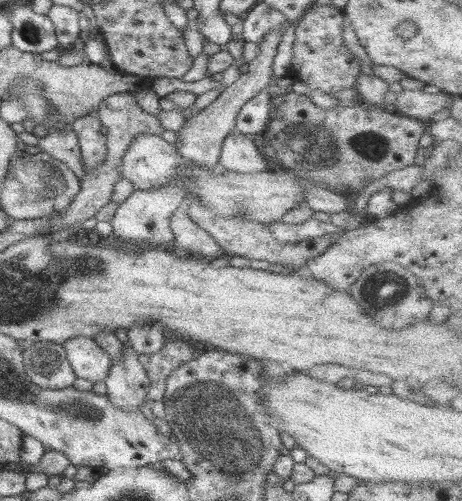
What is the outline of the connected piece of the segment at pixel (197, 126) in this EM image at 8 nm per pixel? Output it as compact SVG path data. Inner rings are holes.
M273 28L269 30L265 36L263 36L263 42L259 43L260 48L259 55L255 56L253 60L247 64L247 72L239 77L239 82L232 83L231 86L227 86L221 91L220 97L218 97L210 106L207 106L204 110L200 111L196 115L186 119L186 123L178 131L178 141L174 144L176 151L186 160L190 160L195 166L204 166L204 168L214 168L217 162L220 162L220 152L222 151L222 144L225 138L230 133L235 131L236 124L235 119L241 111L244 104L254 98L261 90L267 88L268 82L271 80L273 74L273 58L275 58L277 52L277 46L281 42L283 33L281 28Z

